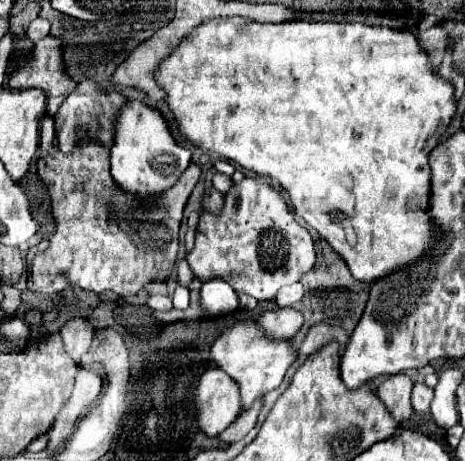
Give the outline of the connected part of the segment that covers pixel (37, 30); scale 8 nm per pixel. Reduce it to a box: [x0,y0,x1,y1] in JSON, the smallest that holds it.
[27,17,49,43]

